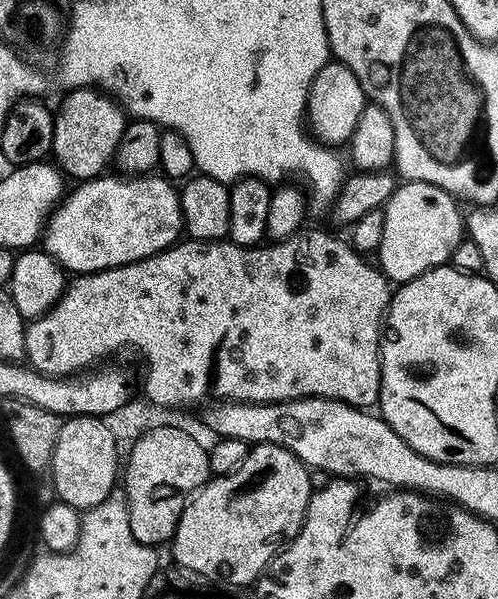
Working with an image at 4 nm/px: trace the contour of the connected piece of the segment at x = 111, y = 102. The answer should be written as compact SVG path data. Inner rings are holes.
M79 87L65 94L58 110L54 111L54 128L51 156L56 167L66 176L75 178L74 181L87 181L104 173L103 168L114 159L121 136L127 123L127 116L123 108L110 95L92 87Z

